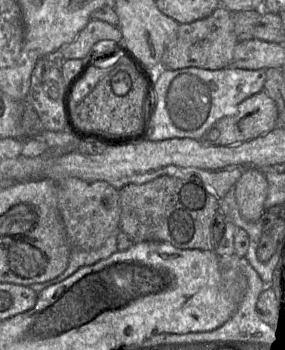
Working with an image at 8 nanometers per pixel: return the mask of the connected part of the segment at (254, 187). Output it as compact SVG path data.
M247 168L234 185L235 200L241 217L250 222L261 219L268 194L265 173L257 168Z

